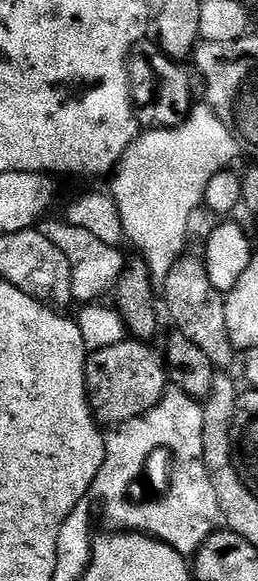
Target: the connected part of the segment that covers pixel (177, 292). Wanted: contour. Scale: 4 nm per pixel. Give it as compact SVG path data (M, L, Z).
M181 256L170 268L162 284L162 298L168 301L168 314L179 333L185 334L206 356L210 356L212 365L217 368L228 368L234 355L234 347L226 332L225 295L215 290L207 274L205 263L198 257Z

